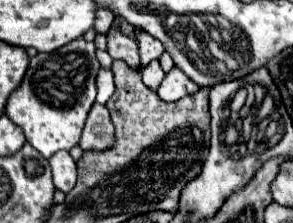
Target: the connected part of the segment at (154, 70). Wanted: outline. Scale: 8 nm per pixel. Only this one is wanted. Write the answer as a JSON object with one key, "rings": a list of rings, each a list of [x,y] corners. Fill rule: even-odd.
{"rings":[[[155,60],[155,64],[149,64],[149,68],[141,68],[139,72],[141,72],[141,76],[143,76],[143,82],[149,86],[149,90],[157,92],[159,84],[161,84],[161,80],[163,80],[163,76],[165,76],[165,72],[163,72],[161,66],[159,66],[159,62]]]}

